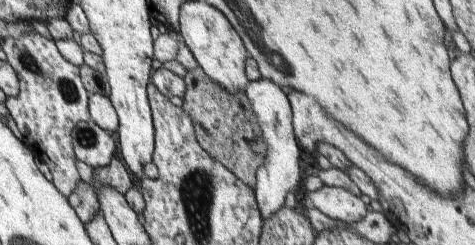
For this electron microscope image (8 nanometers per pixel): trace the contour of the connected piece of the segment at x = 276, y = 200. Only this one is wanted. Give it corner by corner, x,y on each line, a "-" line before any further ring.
261,78
258,81
250,82
245,94
256,114
267,145
267,159
258,168
257,182
253,189
257,196
261,217
265,221
284,206
286,195
290,191
296,191
300,181
302,181
302,169
298,164
300,149
296,144
297,139
293,130
293,111
287,92
277,83

